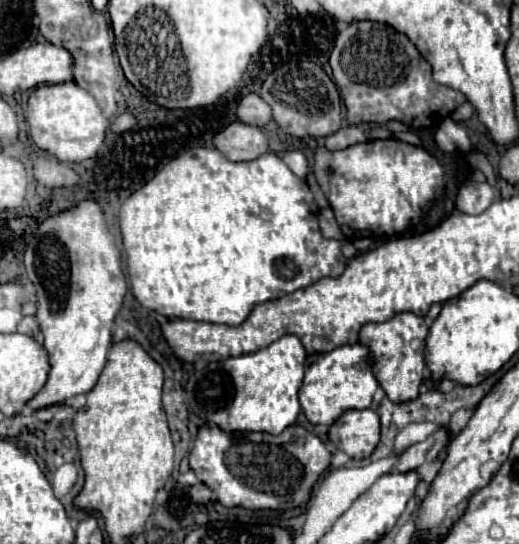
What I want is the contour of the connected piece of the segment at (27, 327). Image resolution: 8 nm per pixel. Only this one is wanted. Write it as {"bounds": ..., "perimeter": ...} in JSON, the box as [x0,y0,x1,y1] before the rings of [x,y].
{"bounds":[17,317,39,337],"perimeter":[[[23,317],[17,325],[17,331],[19,333],[25,333],[29,337],[39,337],[39,325],[35,321],[35,317]]]}

